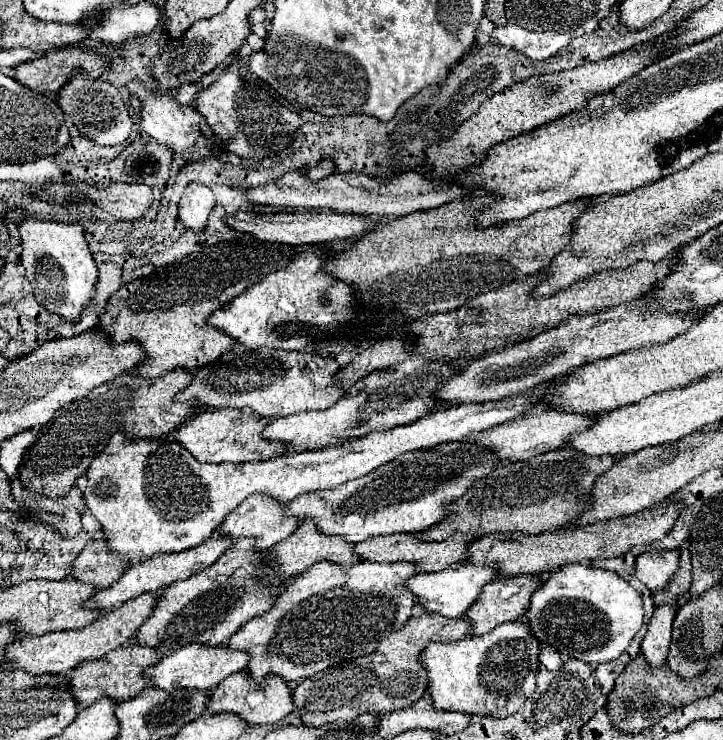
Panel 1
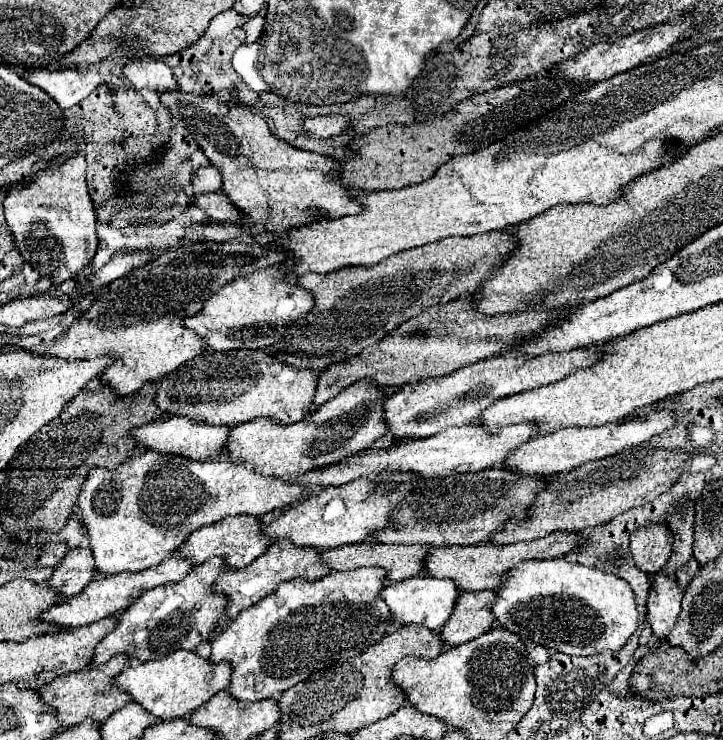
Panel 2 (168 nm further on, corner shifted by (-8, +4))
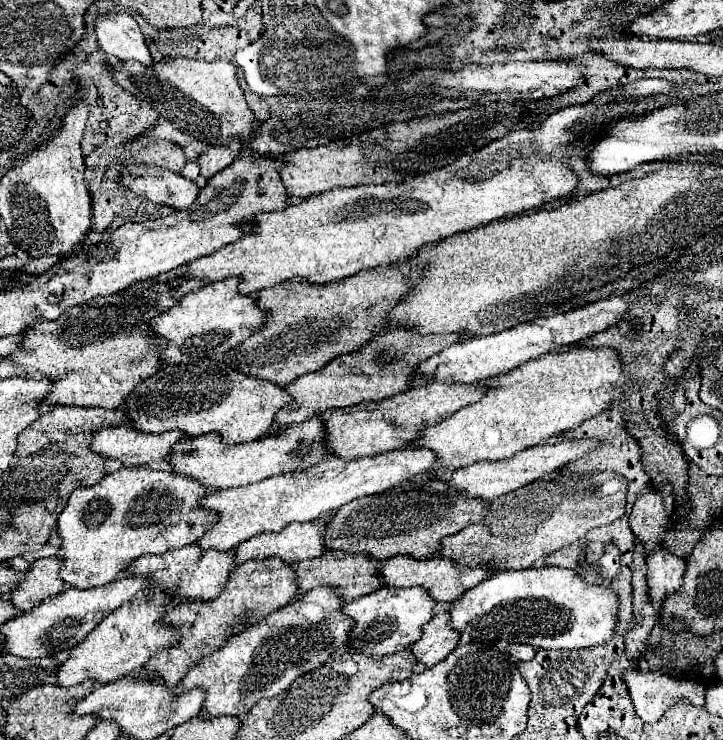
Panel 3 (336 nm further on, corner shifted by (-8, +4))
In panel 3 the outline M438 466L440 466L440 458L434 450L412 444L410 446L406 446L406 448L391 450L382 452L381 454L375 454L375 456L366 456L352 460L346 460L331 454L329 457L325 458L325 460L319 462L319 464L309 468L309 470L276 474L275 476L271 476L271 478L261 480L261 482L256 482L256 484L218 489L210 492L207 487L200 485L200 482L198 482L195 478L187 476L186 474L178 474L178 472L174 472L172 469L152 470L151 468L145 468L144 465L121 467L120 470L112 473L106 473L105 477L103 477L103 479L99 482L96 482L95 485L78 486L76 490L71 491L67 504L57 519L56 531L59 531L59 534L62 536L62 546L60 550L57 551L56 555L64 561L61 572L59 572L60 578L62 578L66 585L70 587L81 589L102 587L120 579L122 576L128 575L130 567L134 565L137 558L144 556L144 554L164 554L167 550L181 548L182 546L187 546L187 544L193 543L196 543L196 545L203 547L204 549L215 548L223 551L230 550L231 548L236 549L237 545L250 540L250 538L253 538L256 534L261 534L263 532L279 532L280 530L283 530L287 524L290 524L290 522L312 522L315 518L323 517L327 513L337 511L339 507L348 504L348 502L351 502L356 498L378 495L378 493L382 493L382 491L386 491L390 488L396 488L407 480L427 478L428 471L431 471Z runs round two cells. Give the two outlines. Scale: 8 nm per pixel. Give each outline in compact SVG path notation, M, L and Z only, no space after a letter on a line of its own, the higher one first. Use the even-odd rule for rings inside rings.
M418 445L346 460L329 455L309 470L276 474L247 486L210 491L203 498L204 509L216 510L219 520L196 545L217 550L236 549L236 546L263 532L279 532L290 522L312 522L315 518L337 511L356 498L378 495L396 488L407 480L427 478L428 471L440 466L440 458L434 450Z
M144 465L121 467L95 485L78 486L71 491L67 504L57 519L56 531L62 536L57 556L64 561L60 578L67 586L94 588L106 586L129 574L130 567L144 554L164 554L167 550L196 543L219 520L216 510L204 509L201 502L208 496L208 488L195 478L174 470L155 470Z

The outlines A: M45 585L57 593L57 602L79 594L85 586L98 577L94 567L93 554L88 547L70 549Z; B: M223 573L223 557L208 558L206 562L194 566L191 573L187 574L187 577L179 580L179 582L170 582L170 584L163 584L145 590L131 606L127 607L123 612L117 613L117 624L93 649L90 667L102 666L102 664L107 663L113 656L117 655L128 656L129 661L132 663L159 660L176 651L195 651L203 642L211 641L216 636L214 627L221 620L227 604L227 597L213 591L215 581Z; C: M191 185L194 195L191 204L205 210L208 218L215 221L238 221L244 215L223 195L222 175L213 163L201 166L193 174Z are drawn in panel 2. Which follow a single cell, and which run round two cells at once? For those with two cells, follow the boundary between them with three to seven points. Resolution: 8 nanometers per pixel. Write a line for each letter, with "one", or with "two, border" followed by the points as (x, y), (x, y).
A: one
B: one
C: two, border (221, 193), (205, 192), (194, 195)

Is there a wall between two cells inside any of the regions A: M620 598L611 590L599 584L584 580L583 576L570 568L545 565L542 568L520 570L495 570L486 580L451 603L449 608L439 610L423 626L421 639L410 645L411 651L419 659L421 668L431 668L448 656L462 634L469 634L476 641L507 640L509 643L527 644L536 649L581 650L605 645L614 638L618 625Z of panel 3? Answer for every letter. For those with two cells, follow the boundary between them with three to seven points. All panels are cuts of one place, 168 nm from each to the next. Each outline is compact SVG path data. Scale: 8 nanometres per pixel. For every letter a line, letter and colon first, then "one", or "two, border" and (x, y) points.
A: two, border (449, 608), (449, 623), (461, 634)

